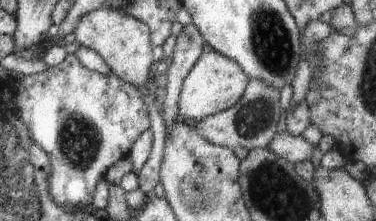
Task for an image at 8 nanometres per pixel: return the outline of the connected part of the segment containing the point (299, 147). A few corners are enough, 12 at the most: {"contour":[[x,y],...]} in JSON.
{"contour":[[281,128],[267,149],[295,165],[310,161],[314,145]]}

